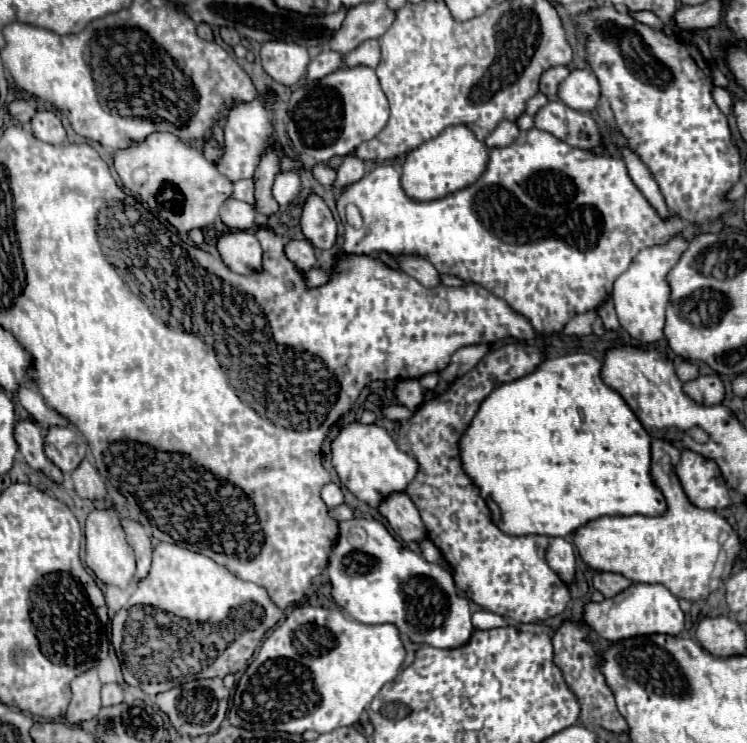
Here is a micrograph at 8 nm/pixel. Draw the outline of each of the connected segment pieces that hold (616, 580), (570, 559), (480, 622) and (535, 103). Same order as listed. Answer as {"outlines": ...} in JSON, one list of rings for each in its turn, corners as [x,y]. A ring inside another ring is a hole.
{"outlines":[[[[596,572],[592,578],[592,584],[598,592],[604,594],[604,598],[612,598],[618,592],[626,590],[632,582],[620,574],[612,574],[612,572]]],[[[552,538],[550,540],[550,548],[546,552],[546,560],[548,560],[548,566],[566,584],[574,582],[574,576],[576,576],[576,556],[574,556],[574,548],[572,548],[570,542],[566,542],[564,538]]],[[[478,610],[472,614],[472,626],[476,630],[490,630],[490,628],[498,628],[498,626],[506,626],[508,622],[494,614],[494,612],[488,612],[488,610]]],[[[538,92],[534,98],[530,98],[530,100],[528,100],[528,104],[526,104],[526,114],[528,114],[528,116],[534,116],[534,114],[536,114],[536,112],[546,104],[546,102],[548,102],[548,100],[546,100],[546,96]]]]}

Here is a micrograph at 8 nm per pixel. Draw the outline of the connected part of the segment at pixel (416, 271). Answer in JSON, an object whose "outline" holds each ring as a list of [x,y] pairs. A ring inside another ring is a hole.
{"outline":[[[398,256],[400,266],[406,274],[416,278],[422,286],[426,288],[436,288],[440,286],[440,272],[424,258],[420,256]]]}

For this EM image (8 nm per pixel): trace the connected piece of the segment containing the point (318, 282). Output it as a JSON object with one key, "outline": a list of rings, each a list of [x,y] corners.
{"outline":[[[312,268],[304,274],[304,280],[306,280],[306,288],[318,288],[322,286],[326,280],[328,280],[330,274],[324,274],[320,268]]]}

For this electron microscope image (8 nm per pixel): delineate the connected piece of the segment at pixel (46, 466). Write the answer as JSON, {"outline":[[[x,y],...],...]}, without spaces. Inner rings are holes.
{"outline":[[[28,420],[18,422],[16,440],[18,440],[20,454],[24,456],[26,464],[32,470],[44,472],[56,484],[60,484],[64,480],[64,472],[46,458],[46,454],[44,454],[44,438],[42,438],[42,432],[40,432],[40,428],[36,424],[32,424]]]}

